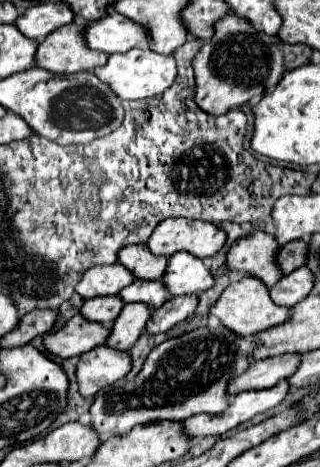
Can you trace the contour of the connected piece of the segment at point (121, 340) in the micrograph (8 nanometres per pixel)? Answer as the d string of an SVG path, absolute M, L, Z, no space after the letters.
M140 302L126 304L120 316L114 320L112 334L106 344L116 350L130 350L136 344L136 340L144 334L144 328L152 318L152 312L154 308L148 304Z

